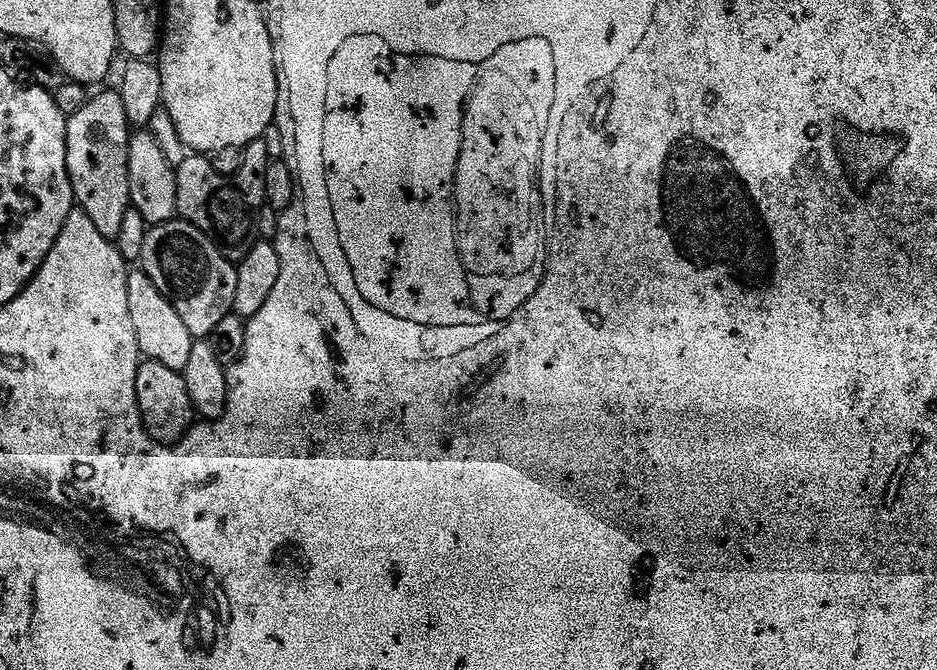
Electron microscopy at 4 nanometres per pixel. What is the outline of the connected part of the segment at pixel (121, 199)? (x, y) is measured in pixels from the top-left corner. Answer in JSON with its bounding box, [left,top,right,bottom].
[68,91,132,238]

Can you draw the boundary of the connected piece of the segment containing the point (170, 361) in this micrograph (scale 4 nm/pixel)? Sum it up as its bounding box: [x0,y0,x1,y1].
[128,270,194,370]

